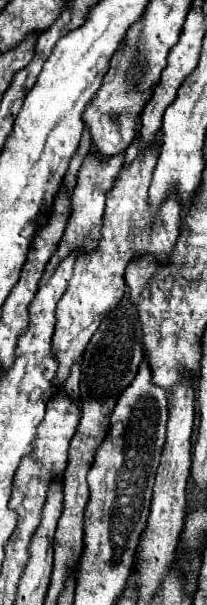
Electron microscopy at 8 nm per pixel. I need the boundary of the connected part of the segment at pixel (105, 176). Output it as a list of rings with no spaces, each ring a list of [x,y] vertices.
[[[89,152],[85,158],[83,158],[83,166],[81,170],[77,172],[77,184],[75,184],[75,190],[73,190],[73,210],[71,210],[71,216],[69,216],[69,222],[67,222],[67,228],[65,228],[65,234],[63,234],[63,240],[59,244],[59,248],[55,250],[55,254],[51,256],[51,260],[47,262],[47,268],[45,268],[45,274],[41,278],[41,284],[45,284],[49,280],[49,276],[55,272],[57,264],[71,252],[77,252],[79,254],[79,248],[85,248],[85,250],[91,250],[97,240],[99,240],[99,234],[101,234],[101,224],[103,224],[103,212],[105,212],[105,194],[107,190],[111,188],[117,172],[121,170],[123,166],[123,160],[125,160],[125,152],[123,154],[117,154],[115,158],[99,158],[99,154],[95,152]]]

